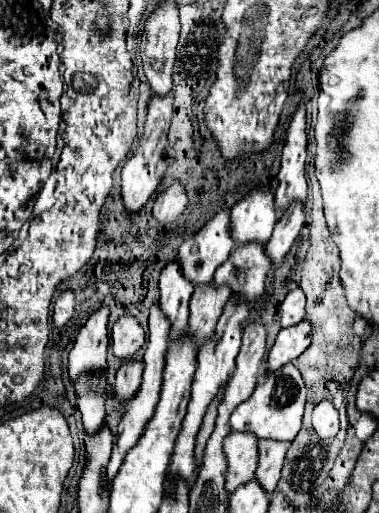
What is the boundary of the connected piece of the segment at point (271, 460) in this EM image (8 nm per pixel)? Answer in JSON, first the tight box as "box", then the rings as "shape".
{"box":[255,439,291,493],"shape":[[[259,439],[259,467],[255,471],[255,477],[259,479],[261,485],[265,485],[267,493],[273,493],[279,483],[281,467],[289,447],[291,447],[289,441]]]}

